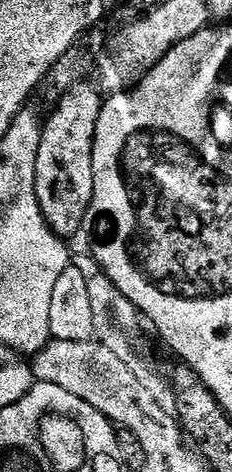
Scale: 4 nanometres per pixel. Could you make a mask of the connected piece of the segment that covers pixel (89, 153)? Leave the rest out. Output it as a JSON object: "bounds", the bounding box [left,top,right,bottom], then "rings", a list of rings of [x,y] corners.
{"bounds":[35,83,103,238],"rings":[[[92,83],[75,85],[55,104],[41,130],[35,166],[35,194],[53,235],[70,238],[81,228],[93,202],[93,139],[103,96]]]}

